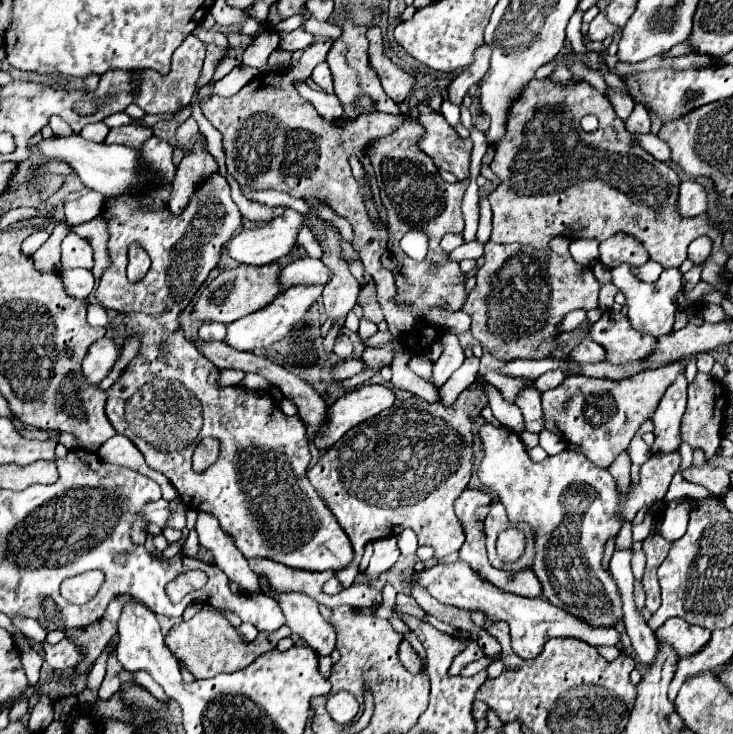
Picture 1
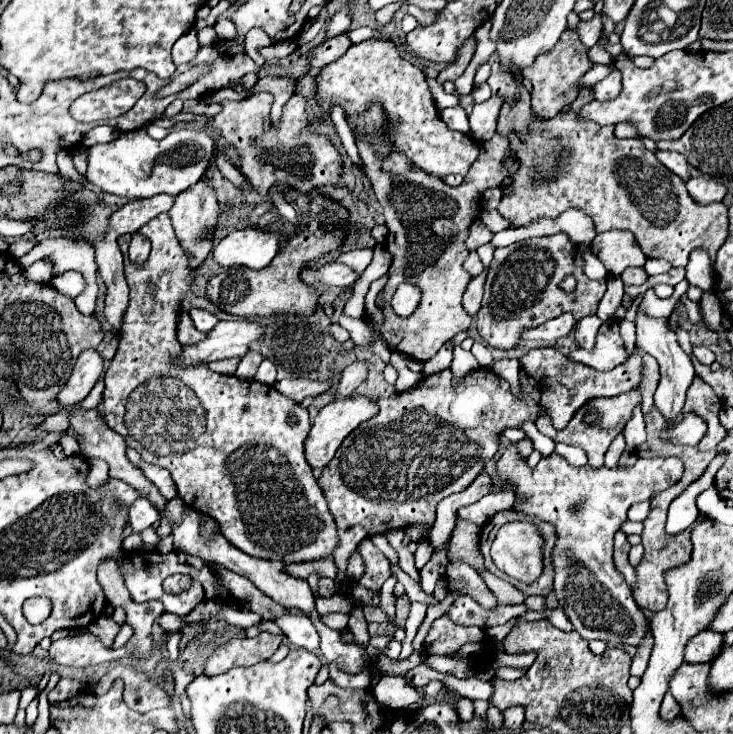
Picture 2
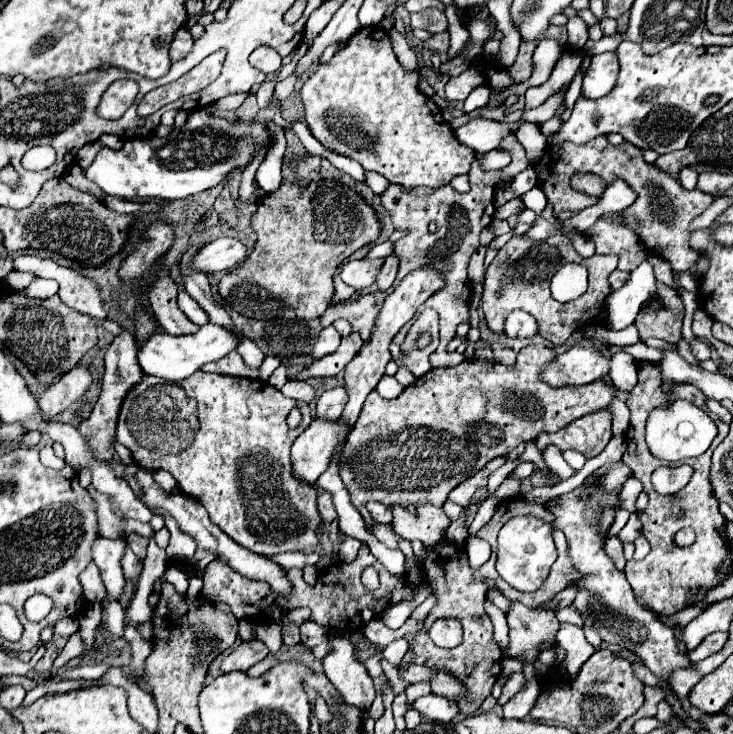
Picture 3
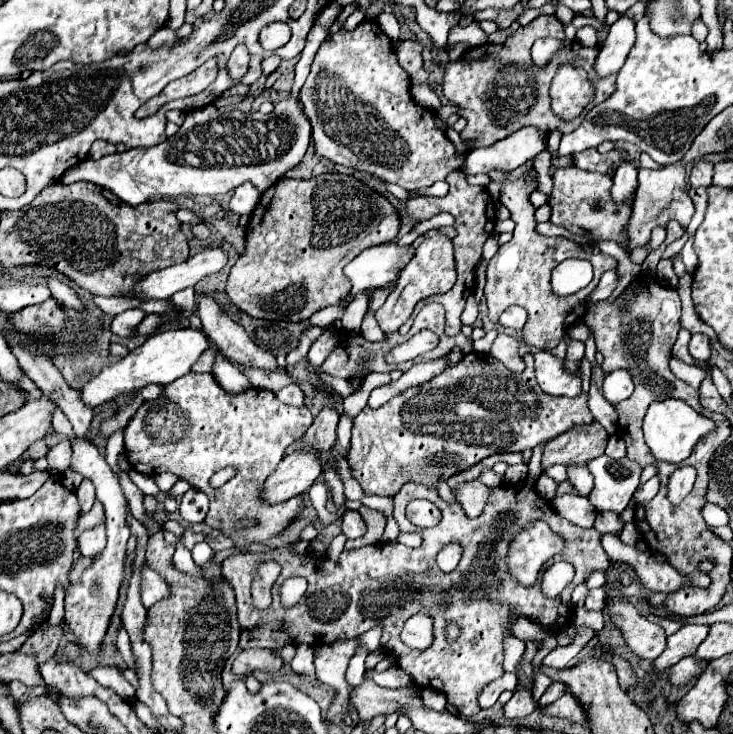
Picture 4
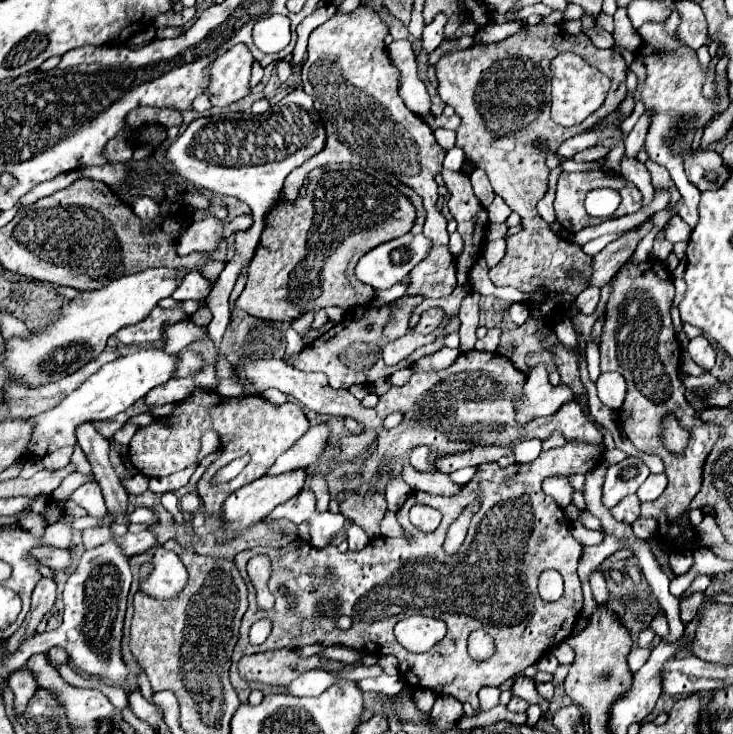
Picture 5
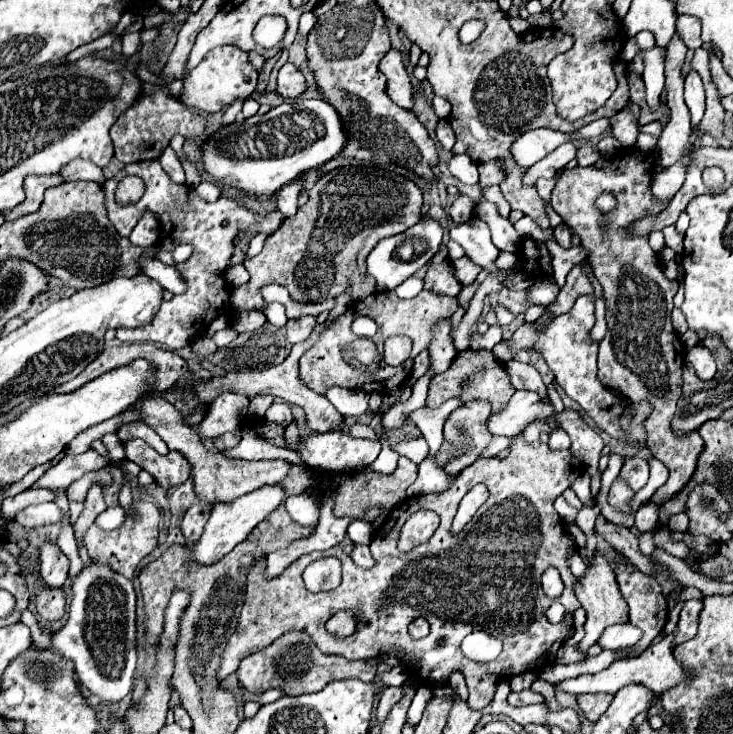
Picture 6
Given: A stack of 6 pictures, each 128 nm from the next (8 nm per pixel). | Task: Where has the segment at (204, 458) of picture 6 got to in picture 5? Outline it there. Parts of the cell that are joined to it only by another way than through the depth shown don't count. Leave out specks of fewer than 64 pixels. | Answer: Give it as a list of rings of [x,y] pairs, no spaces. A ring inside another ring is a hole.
[[[326,422],[312,426],[292,448],[288,448],[268,470],[268,474],[282,474],[296,468],[308,468],[316,464],[324,452],[328,452],[330,428]]]

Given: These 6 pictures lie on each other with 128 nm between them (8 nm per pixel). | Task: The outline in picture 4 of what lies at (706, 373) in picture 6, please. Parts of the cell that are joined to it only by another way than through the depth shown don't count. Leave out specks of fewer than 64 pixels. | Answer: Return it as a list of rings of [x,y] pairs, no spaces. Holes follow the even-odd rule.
[[[692,336],[688,344],[690,354],[696,358],[696,360],[709,360],[710,359],[710,339],[706,336]]]

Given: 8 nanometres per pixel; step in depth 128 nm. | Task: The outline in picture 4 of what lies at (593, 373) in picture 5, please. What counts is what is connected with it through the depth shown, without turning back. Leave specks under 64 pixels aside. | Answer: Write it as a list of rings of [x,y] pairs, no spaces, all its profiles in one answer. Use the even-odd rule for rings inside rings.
[[[594,382],[590,384],[590,400],[588,400],[588,406],[590,406],[596,422],[600,422],[610,436],[616,434],[618,414],[616,414],[616,410],[614,410],[614,406],[598,392],[598,388],[594,386]]]

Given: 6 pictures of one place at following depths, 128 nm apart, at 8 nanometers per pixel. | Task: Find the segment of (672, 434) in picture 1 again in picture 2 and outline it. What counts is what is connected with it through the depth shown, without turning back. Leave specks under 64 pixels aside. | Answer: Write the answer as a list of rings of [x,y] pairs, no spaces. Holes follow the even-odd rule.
[[[648,259],[644,268],[650,276],[666,273],[670,270],[671,264],[662,259]],[[638,308],[636,312],[636,344],[638,348],[646,350],[648,354],[652,354],[658,364],[660,364],[660,382],[658,382],[658,388],[654,392],[654,402],[656,402],[656,408],[660,410],[660,414],[666,418],[666,420],[674,420],[682,408],[684,408],[684,398],[686,398],[686,390],[688,386],[692,384],[692,378],[696,376],[694,372],[694,366],[692,366],[692,360],[690,356],[678,346],[678,340],[676,340],[676,334],[670,330],[668,326],[668,318],[654,318],[654,316],[648,316],[644,310]]]

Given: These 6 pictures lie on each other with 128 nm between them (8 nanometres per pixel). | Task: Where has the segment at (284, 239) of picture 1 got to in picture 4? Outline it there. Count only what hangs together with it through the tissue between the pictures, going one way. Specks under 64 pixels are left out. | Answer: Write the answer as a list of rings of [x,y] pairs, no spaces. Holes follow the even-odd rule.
[[[210,246],[190,256],[182,264],[148,274],[136,286],[136,298],[140,300],[164,300],[172,294],[196,286],[202,278],[220,272],[228,264],[228,252],[222,246]]]

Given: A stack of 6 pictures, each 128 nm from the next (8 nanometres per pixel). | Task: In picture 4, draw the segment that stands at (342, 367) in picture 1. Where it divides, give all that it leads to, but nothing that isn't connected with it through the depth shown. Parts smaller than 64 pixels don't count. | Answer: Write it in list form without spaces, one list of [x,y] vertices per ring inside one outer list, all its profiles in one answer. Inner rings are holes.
[[[290,384],[290,386],[282,388],[276,396],[278,396],[280,402],[284,402],[284,404],[290,404],[290,406],[296,406],[296,408],[298,408],[298,406],[304,406],[304,392],[300,390],[298,384]]]

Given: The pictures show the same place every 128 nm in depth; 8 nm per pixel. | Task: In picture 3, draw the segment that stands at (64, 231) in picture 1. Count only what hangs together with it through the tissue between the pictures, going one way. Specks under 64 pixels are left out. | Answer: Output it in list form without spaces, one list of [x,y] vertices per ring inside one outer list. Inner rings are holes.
[[[12,270],[12,272],[10,272],[2,282],[4,282],[6,286],[10,286],[12,290],[24,290],[24,288],[26,288],[30,282],[34,282],[34,280],[36,280],[34,274],[30,276],[28,272],[22,272],[22,274],[20,274],[20,272]]]

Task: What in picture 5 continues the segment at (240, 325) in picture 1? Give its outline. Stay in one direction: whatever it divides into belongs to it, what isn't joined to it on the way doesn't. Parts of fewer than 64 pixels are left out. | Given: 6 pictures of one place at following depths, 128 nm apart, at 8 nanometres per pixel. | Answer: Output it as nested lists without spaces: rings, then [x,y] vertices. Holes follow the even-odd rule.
[[[140,350],[122,358],[116,358],[114,362],[104,364],[96,374],[92,374],[80,388],[76,388],[72,394],[68,394],[56,408],[42,412],[40,416],[32,418],[34,432],[32,440],[28,444],[28,450],[22,458],[42,458],[62,446],[74,446],[76,436],[74,428],[82,422],[92,420],[108,420],[120,412],[124,412],[128,406],[132,406],[136,400],[144,398],[152,388],[168,382],[176,374],[180,358],[176,354],[168,354],[164,350]]]

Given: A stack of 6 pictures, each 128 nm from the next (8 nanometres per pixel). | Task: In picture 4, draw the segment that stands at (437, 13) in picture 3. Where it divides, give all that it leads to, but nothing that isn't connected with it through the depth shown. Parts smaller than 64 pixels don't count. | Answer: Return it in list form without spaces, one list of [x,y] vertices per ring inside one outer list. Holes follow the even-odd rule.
[[[473,22],[468,26],[456,25],[448,35],[448,44],[468,42],[472,47],[486,43],[487,34],[480,28],[478,23]]]

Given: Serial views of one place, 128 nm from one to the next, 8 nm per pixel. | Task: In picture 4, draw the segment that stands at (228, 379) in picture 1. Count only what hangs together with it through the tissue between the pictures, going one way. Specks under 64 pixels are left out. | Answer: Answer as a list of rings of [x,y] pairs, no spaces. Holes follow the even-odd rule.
[[[208,294],[198,296],[198,314],[202,320],[204,332],[224,356],[236,360],[238,364],[260,366],[268,370],[276,368],[276,358],[266,350],[258,348],[248,338],[244,328],[238,322],[234,322]]]

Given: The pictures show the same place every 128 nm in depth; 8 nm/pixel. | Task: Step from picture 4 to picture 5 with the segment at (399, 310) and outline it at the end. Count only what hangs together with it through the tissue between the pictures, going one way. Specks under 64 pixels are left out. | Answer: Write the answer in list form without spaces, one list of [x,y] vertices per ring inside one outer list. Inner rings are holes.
[[[358,6],[350,14],[334,14],[310,34],[306,62],[302,66],[302,90],[314,100],[314,108],[326,130],[326,144],[316,156],[306,160],[286,178],[280,198],[294,200],[308,172],[332,162],[348,162],[364,170],[384,170],[420,194],[426,208],[424,236],[432,240],[432,248],[408,274],[408,290],[394,302],[400,306],[412,296],[442,298],[452,294],[456,286],[456,258],[448,250],[446,218],[436,210],[438,186],[434,176],[442,172],[446,150],[436,142],[422,116],[408,110],[400,98],[400,70],[388,58],[386,36],[386,24],[368,6]],[[376,134],[386,134],[386,140]]]

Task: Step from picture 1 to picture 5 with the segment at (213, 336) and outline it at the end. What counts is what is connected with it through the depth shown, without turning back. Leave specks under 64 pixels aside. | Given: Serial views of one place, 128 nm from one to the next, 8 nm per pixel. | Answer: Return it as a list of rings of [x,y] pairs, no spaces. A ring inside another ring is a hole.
[[[188,272],[188,276],[182,280],[182,284],[172,294],[174,300],[204,300],[210,292],[210,286],[204,276],[198,272]]]

